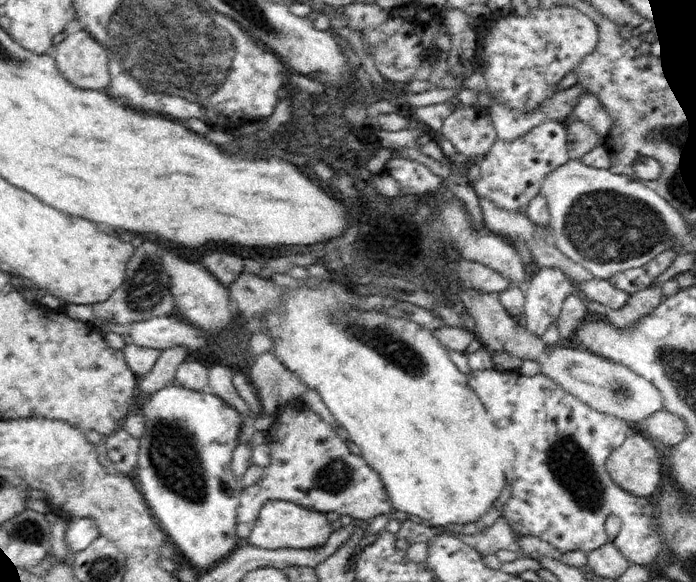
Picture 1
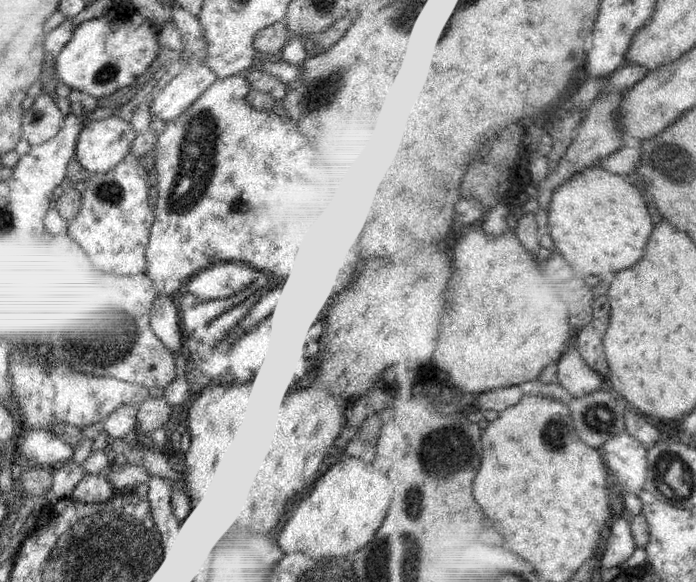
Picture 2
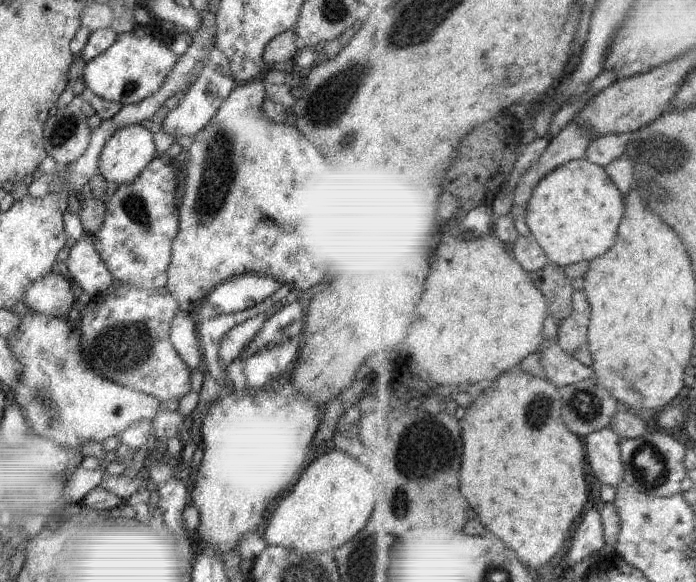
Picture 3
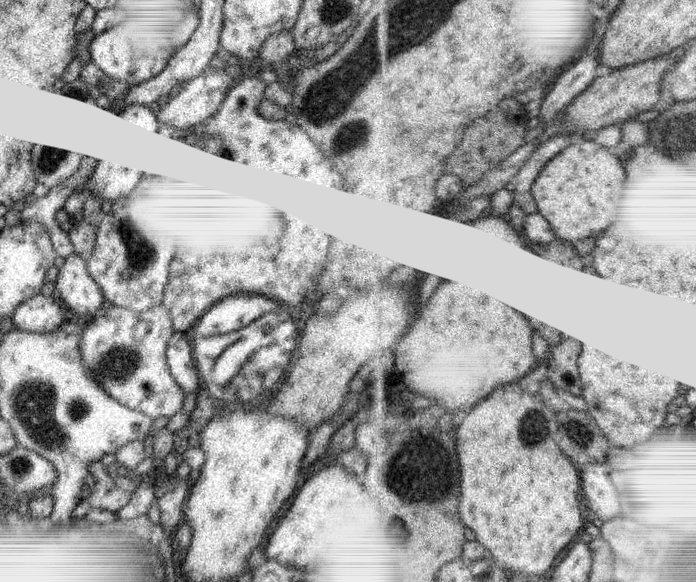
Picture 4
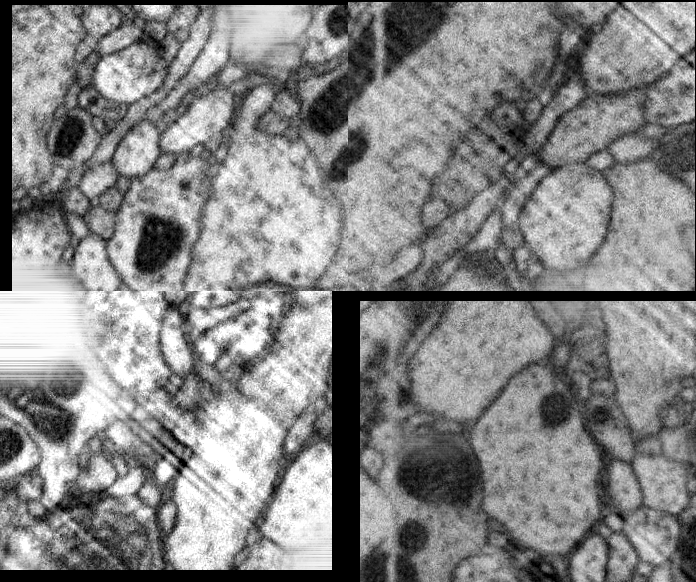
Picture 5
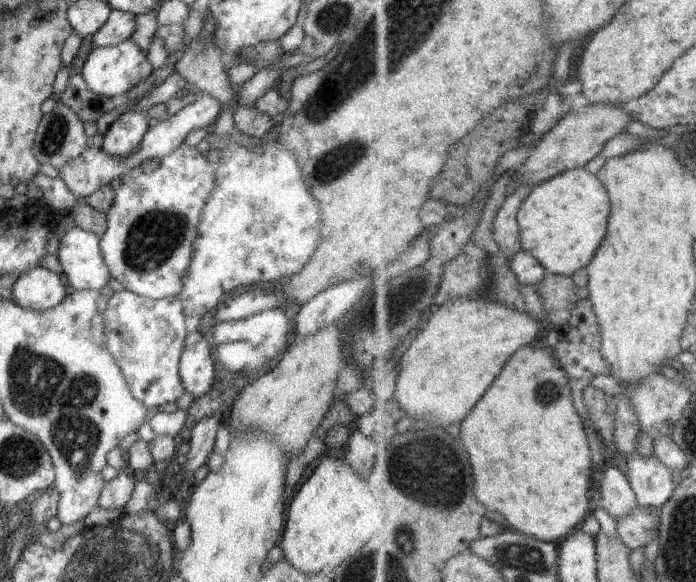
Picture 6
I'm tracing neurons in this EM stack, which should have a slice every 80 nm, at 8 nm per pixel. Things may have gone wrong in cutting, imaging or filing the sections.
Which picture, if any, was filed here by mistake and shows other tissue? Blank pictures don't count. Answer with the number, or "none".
1

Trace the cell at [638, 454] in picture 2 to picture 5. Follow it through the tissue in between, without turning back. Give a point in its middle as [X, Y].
[625, 489]

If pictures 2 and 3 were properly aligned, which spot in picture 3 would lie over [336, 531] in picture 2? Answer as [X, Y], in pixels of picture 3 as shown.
[319, 522]

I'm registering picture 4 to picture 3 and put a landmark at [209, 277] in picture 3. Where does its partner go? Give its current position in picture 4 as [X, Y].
[203, 295]

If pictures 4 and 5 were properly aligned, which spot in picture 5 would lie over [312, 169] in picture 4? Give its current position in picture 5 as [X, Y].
[318, 187]

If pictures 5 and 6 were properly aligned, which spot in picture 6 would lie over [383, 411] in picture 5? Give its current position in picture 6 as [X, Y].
[372, 402]

